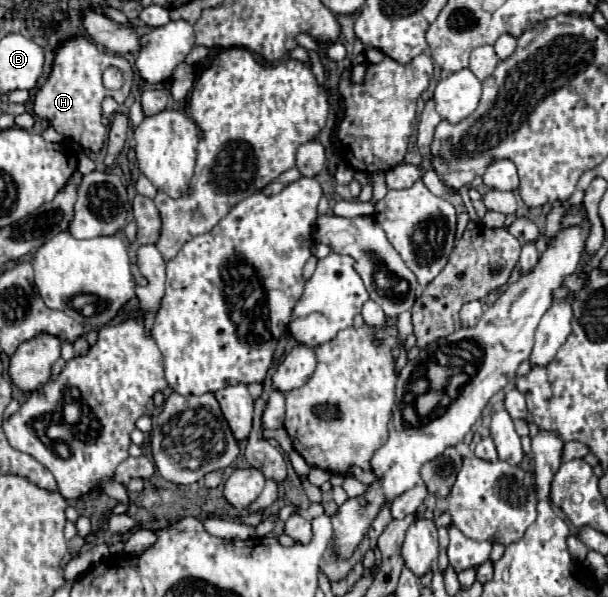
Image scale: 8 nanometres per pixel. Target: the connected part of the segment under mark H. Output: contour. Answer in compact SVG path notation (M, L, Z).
M75 38L65 42L55 54L51 76L35 96L35 116L49 120L51 126L61 136L71 138L73 142L81 144L85 150L99 152L107 138L107 128L101 124L101 100L107 96L107 88L103 86L101 76L103 76L103 70L109 66L117 66L123 72L123 78L125 78L123 86L119 90L109 92L115 98L115 102L123 104L133 84L131 64L117 54L107 54L99 50L93 42L85 38Z

